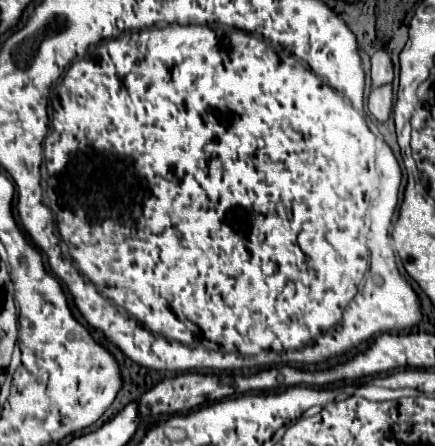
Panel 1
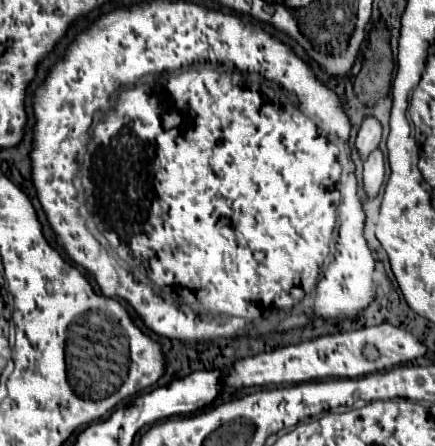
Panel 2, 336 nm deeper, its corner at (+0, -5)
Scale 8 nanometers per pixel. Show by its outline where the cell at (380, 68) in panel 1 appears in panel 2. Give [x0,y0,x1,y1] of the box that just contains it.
[356,115,382,157]

